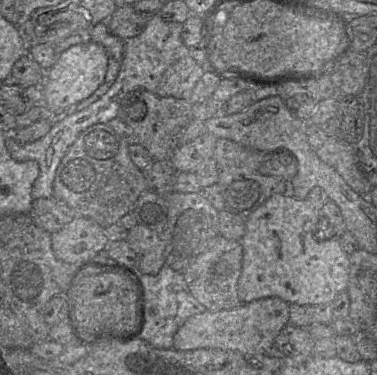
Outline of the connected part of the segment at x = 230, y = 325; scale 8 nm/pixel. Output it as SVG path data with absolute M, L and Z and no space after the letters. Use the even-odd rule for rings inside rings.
M278 297L259 299L230 310L206 310L191 316L174 335L172 348L177 351L221 349L245 356L260 356L274 346L275 338L288 324L288 303Z

